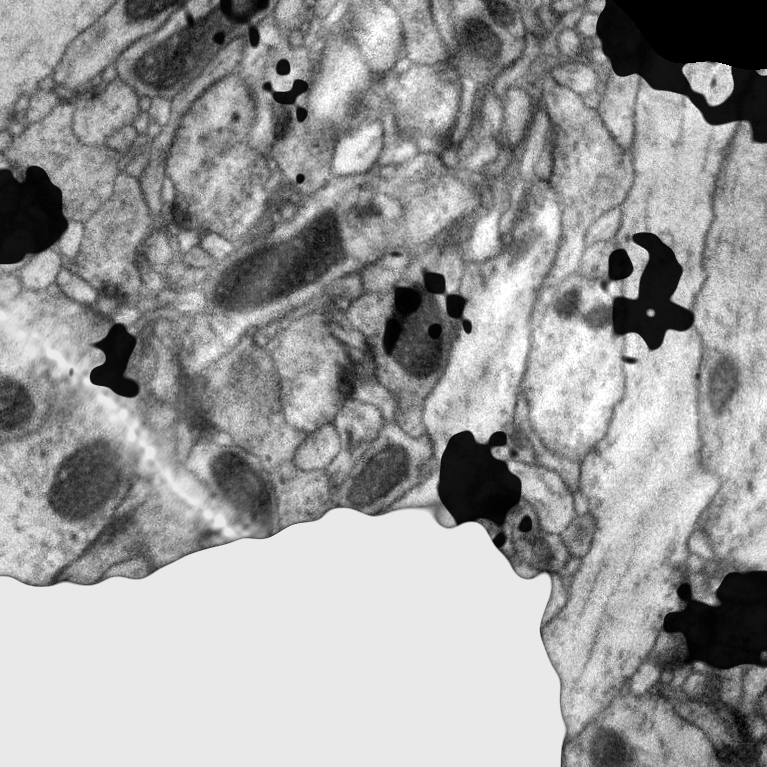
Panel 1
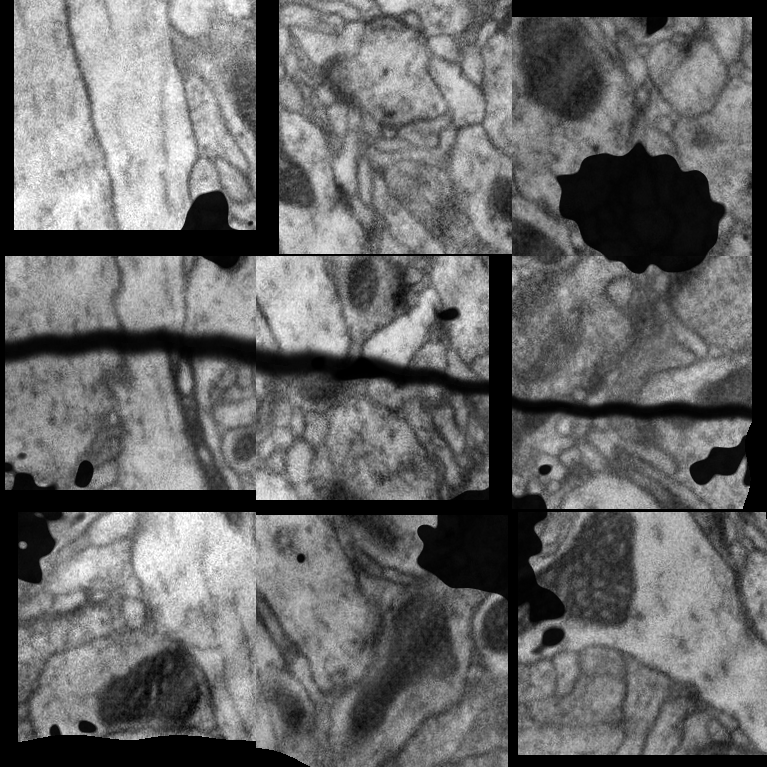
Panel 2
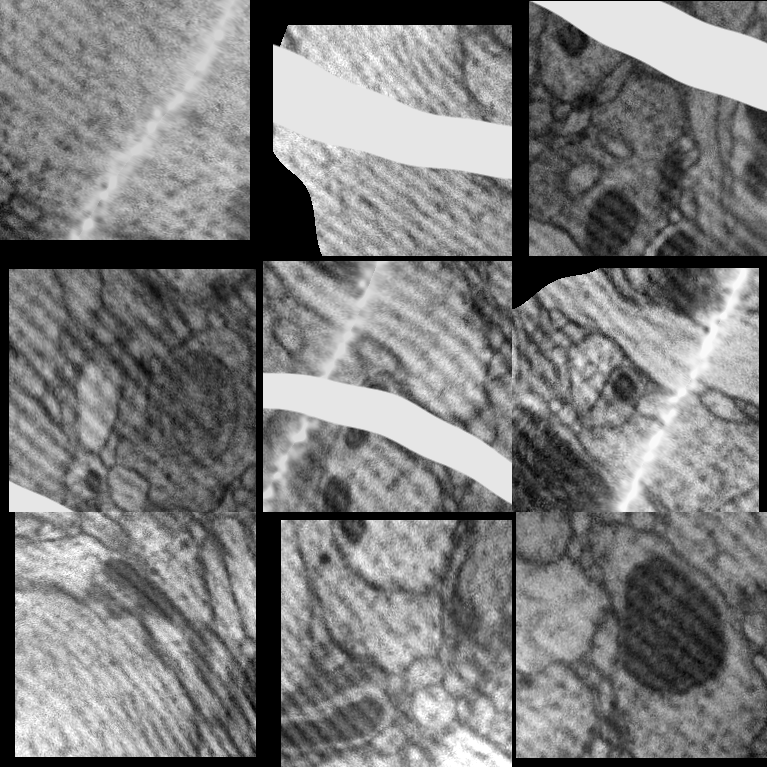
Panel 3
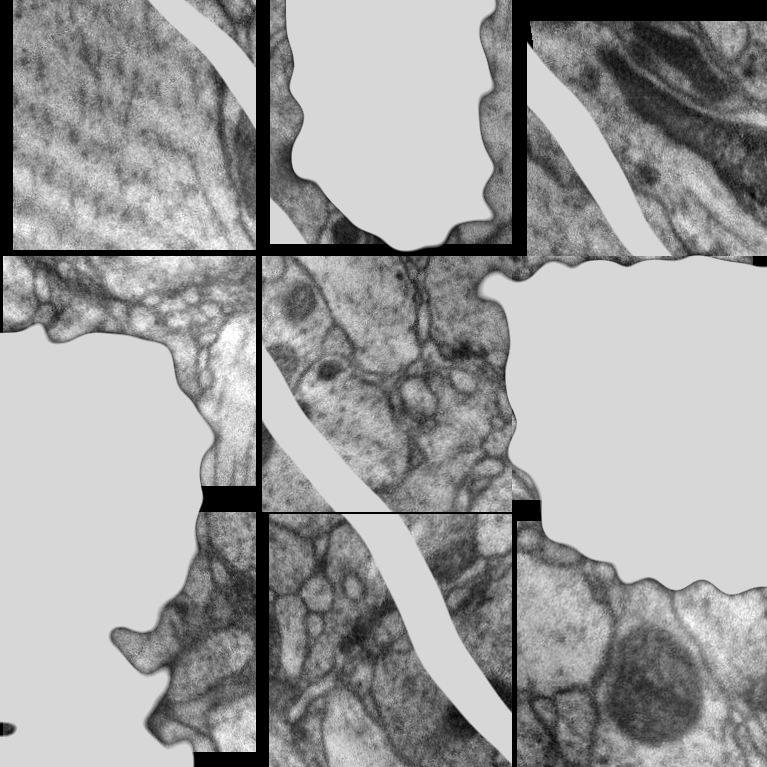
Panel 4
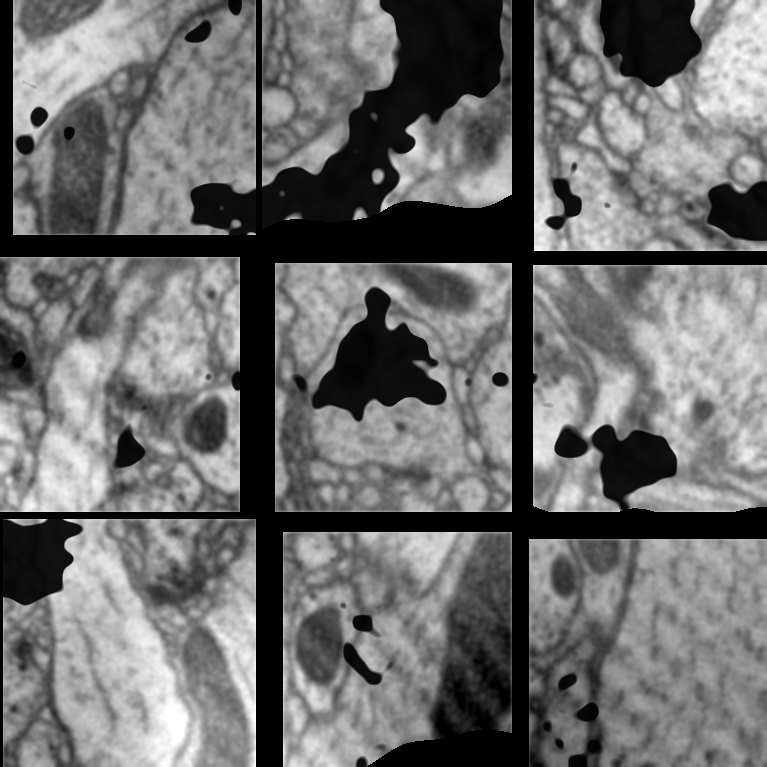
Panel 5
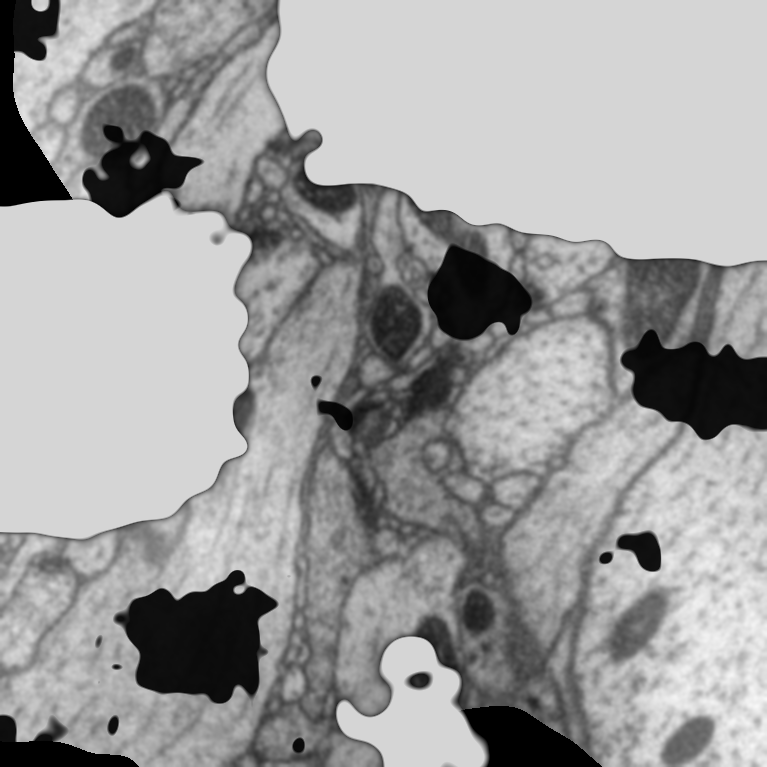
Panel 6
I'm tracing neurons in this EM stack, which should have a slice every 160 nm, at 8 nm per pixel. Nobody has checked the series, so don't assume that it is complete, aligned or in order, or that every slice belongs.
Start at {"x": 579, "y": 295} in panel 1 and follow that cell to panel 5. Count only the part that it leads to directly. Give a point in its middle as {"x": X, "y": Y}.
{"x": 758, "y": 68}

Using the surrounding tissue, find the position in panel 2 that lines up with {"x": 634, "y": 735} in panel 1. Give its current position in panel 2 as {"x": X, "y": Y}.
{"x": 140, "y": 659}

